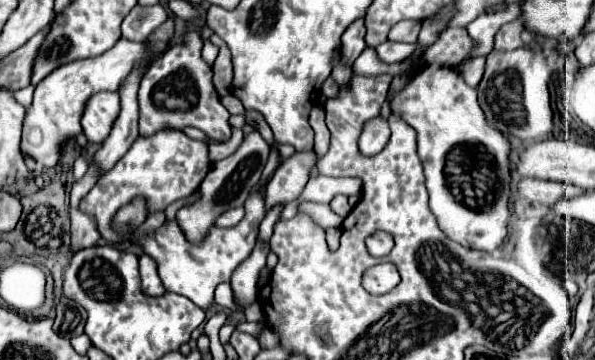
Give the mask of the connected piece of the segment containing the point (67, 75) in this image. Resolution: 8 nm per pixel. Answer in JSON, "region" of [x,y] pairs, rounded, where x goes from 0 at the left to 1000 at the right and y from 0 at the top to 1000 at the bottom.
{"region":[[[202,108],[185,142],[168,158],[151,158],[124,175],[111,175],[111,186],[97,186],[77,219],[71,219],[57,247],[54,292],[44,308],[40,364],[37,364],[37,425],[54,436],[71,469],[94,464],[104,442],[104,408],[118,386],[134,375],[134,325],[138,292],[151,264],[165,253],[198,253],[205,219],[249,153],[242,119],[222,119]]]}

